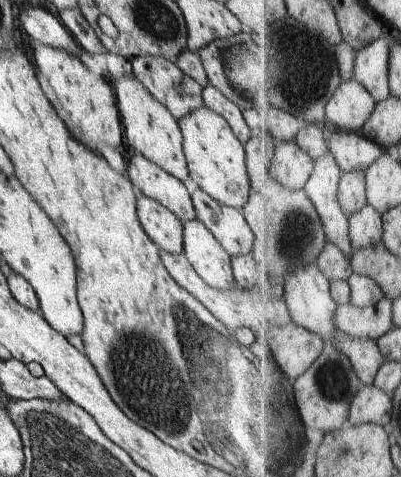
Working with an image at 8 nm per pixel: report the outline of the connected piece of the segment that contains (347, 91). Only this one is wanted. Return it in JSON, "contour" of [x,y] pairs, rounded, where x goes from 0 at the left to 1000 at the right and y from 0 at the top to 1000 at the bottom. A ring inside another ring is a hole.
{"contour":[[[890,161],[863,168],[820,220],[820,249],[863,273],[903,275],[945,224],[945,208]]]}

